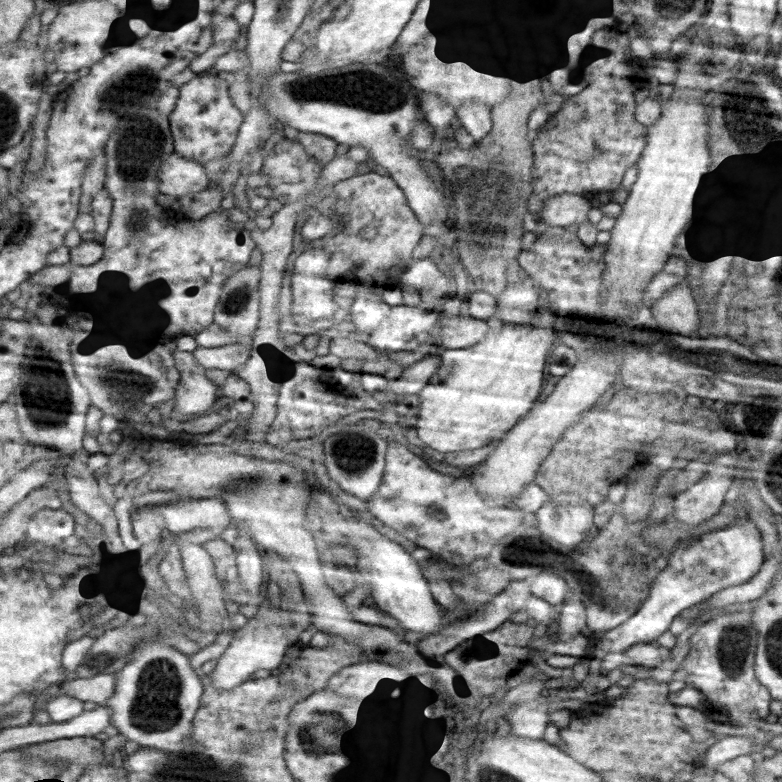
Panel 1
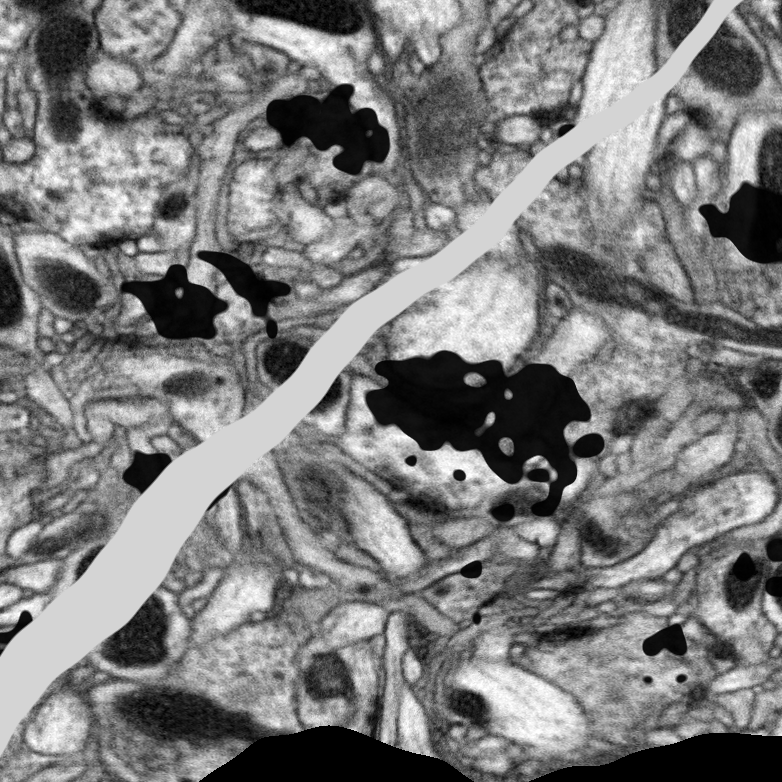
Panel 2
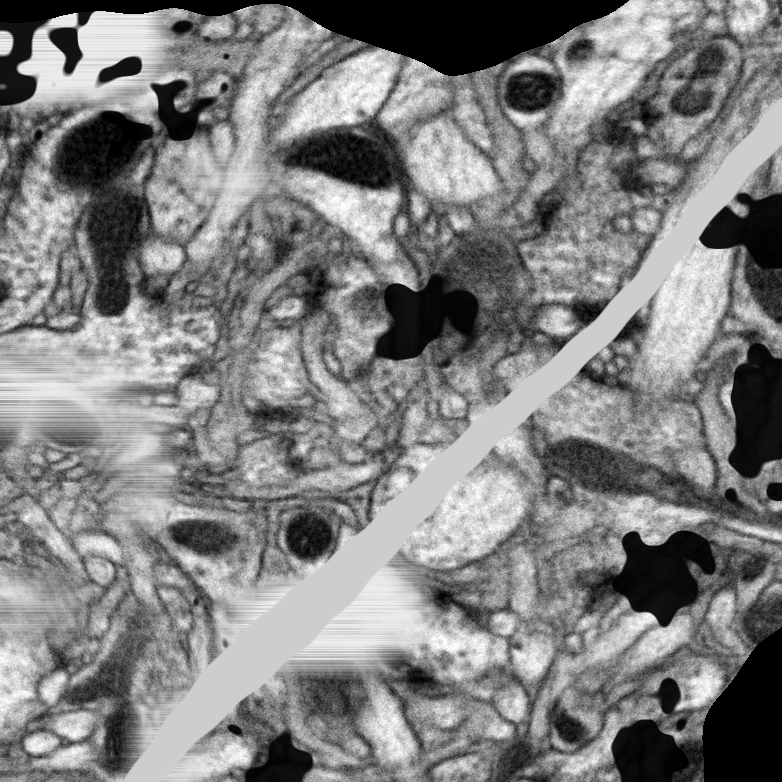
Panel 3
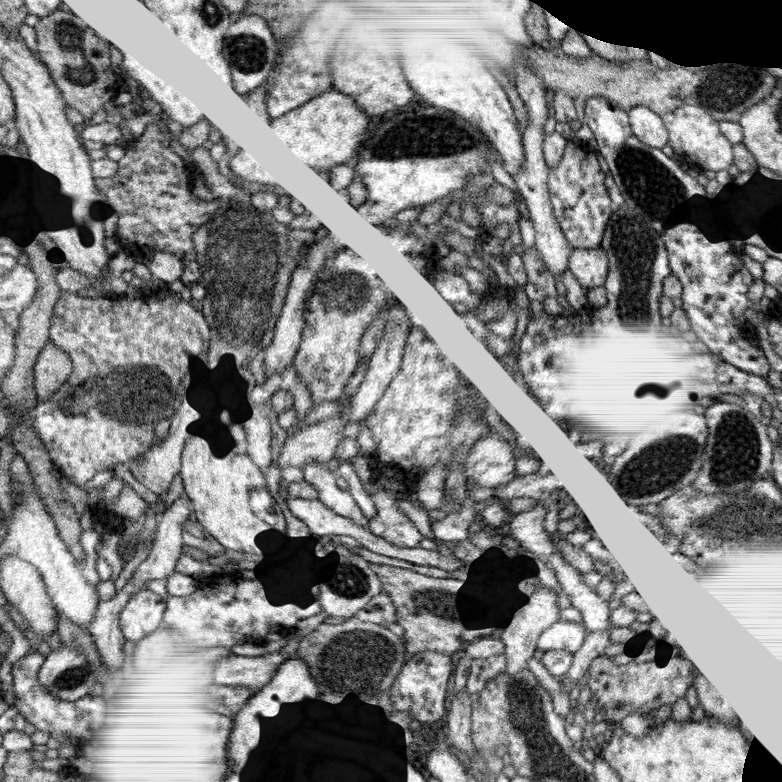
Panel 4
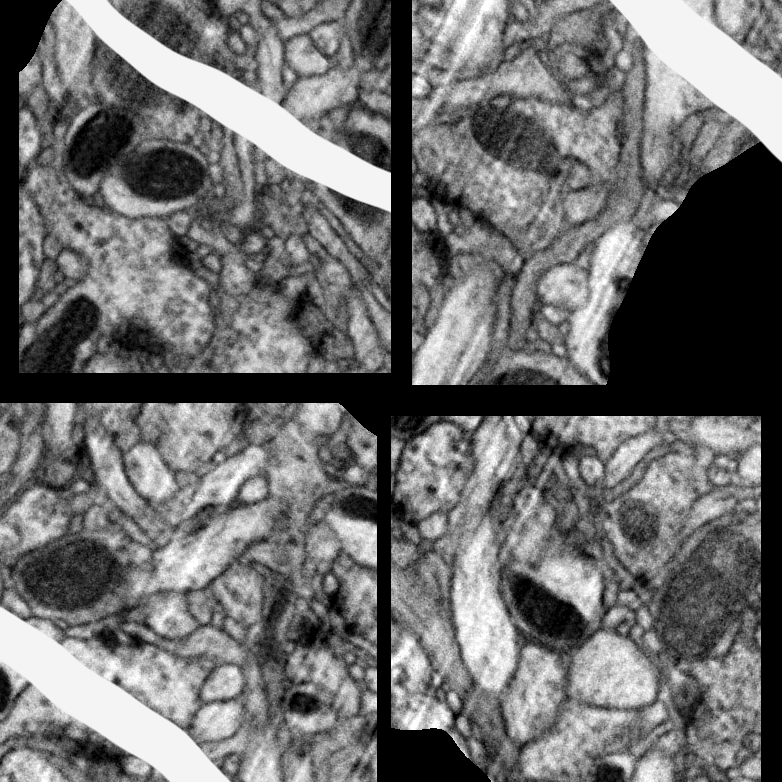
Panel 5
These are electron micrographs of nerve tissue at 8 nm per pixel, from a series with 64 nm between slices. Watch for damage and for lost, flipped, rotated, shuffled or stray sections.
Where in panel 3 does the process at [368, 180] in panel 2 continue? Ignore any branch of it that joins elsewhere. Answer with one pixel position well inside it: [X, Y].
[393, 371]

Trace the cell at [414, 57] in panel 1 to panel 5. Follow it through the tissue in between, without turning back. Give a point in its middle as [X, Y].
[611, 670]

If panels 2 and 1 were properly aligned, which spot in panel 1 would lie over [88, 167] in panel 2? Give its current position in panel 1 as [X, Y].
[154, 269]

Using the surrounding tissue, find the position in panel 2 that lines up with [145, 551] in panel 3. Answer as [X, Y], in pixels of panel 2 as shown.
[142, 408]

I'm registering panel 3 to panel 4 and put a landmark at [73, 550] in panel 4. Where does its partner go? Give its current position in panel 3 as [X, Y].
[619, 611]

